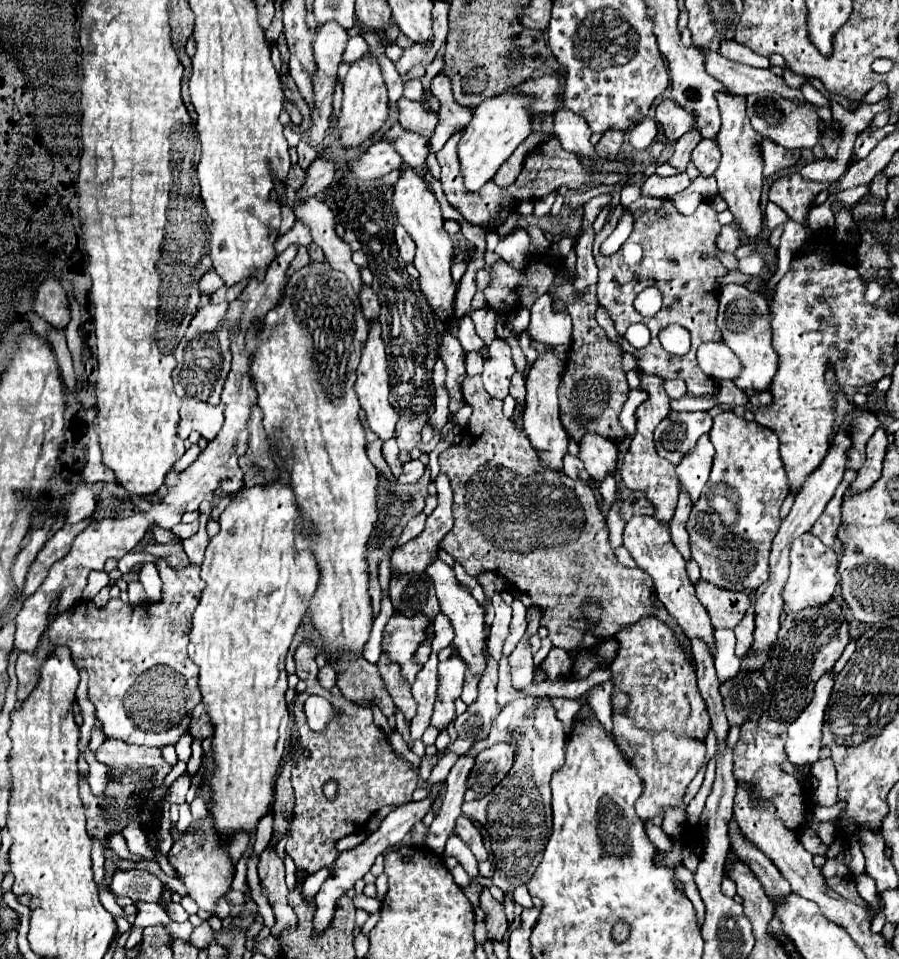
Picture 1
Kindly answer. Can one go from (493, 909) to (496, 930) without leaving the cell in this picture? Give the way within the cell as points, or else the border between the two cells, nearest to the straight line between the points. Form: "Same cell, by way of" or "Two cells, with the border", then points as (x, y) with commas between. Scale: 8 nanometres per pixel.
Same cell, by way of (495, 920)

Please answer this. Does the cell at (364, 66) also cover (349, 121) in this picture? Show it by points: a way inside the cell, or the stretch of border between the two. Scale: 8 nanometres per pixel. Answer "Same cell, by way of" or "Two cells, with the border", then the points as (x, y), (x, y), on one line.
Same cell, by way of (349, 108)

